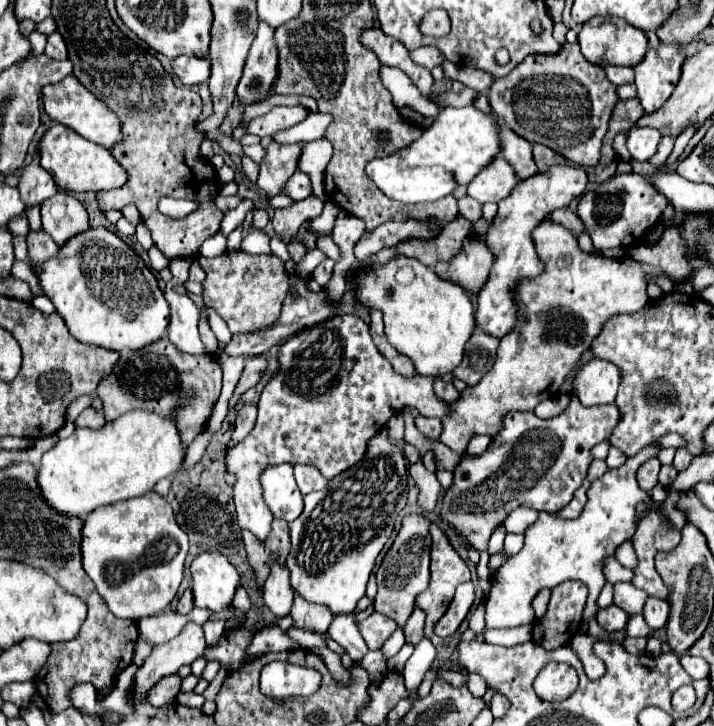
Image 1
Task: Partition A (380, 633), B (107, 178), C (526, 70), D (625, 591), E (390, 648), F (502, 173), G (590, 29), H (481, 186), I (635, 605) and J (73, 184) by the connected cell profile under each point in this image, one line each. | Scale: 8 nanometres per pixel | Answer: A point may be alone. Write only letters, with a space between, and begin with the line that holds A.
A
B J
C
D I
E
F H
G

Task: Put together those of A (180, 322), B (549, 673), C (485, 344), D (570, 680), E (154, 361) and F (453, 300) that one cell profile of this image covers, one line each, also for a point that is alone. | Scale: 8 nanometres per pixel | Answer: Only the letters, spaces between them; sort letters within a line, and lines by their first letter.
A
B D
C
E
F

